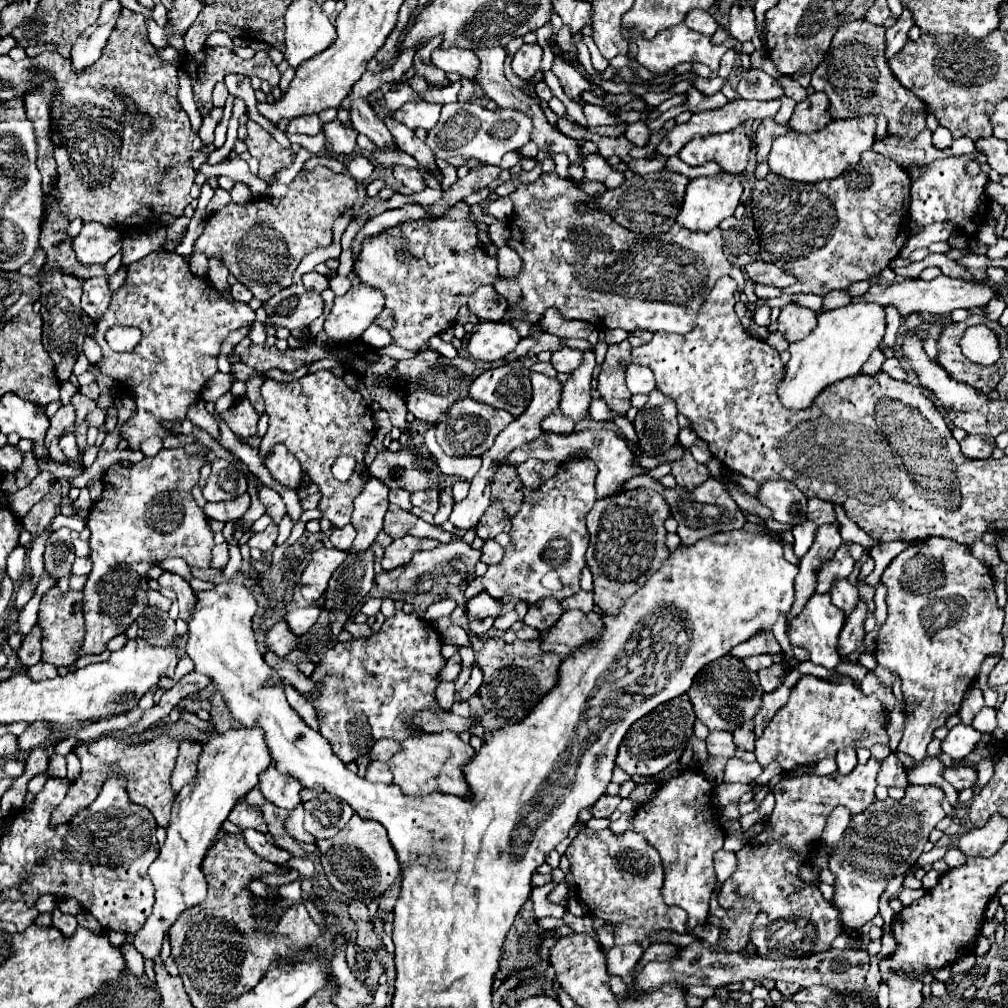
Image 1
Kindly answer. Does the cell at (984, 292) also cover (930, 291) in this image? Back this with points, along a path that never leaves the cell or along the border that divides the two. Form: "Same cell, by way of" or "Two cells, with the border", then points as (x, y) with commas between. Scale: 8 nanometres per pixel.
Same cell, by way of (957, 292)

